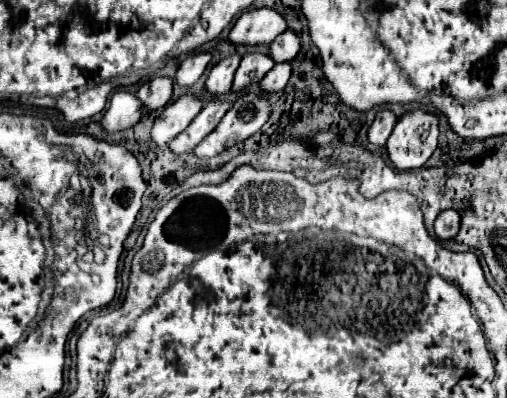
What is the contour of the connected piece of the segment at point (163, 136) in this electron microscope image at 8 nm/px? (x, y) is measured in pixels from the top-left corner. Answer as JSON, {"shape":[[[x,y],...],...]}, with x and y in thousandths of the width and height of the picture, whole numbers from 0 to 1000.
{"shape":[[[363,236],[351,251],[323,266],[312,281],[300,322],[300,347],[308,352],[308,362],[327,362],[343,342],[363,332],[367,317],[383,302],[383,291],[398,276],[398,266],[402,266],[398,246],[383,236]]]}

